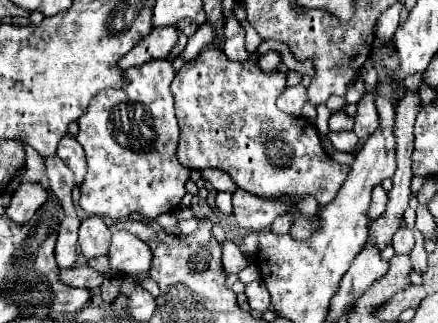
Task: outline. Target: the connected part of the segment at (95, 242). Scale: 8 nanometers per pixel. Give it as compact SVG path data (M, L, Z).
M99 216L85 218L79 226L79 250L81 254L91 260L97 256L103 256L109 250L111 230Z

